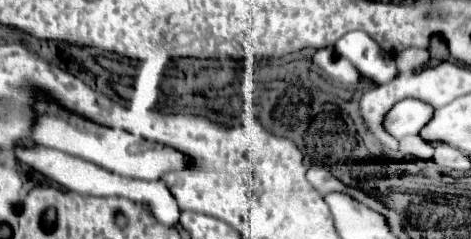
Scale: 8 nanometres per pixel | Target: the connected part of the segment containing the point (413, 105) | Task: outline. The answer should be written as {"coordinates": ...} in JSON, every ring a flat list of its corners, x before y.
{"coordinates":[[403,99,387,113,387,131,401,139,405,135,417,135,433,117,433,107,419,99]]}

